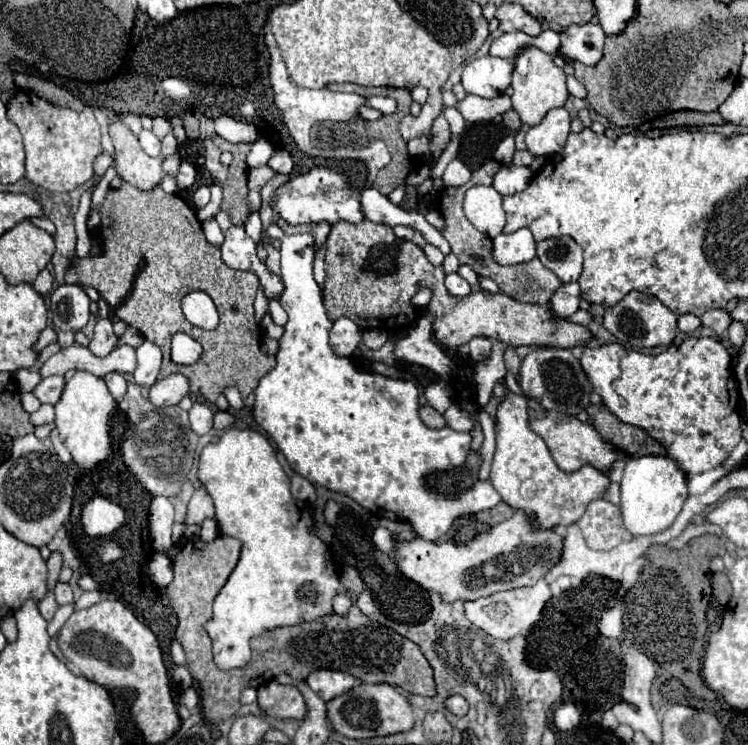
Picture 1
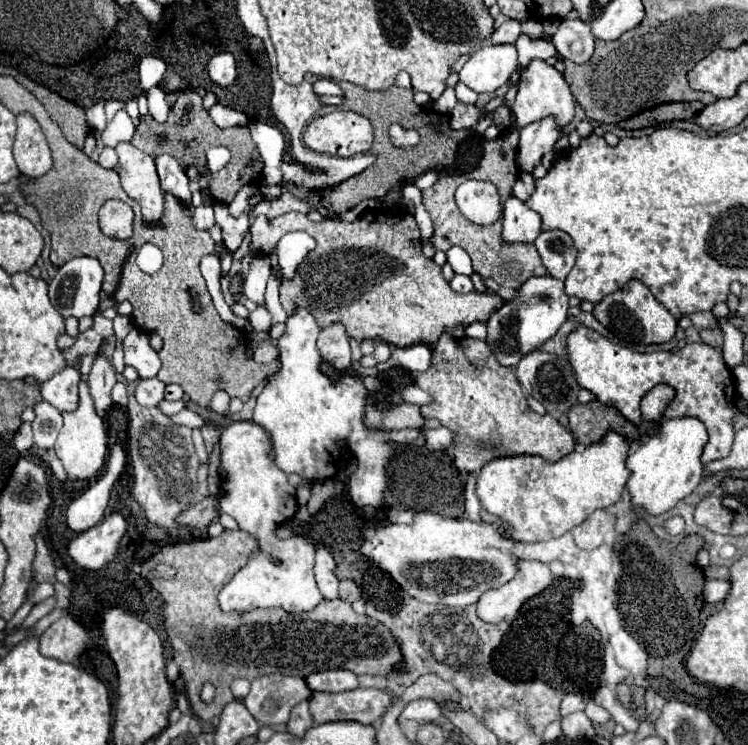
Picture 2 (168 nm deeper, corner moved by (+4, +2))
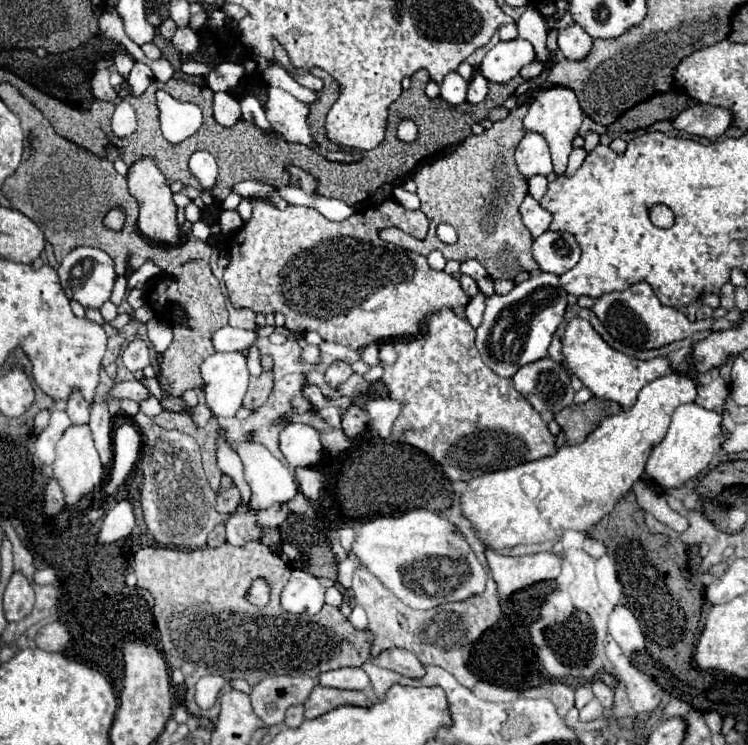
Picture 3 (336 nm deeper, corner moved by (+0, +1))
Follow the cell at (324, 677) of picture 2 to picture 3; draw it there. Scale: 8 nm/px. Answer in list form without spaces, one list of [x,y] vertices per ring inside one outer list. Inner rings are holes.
[[[339,668],[321,674],[319,684],[341,690],[367,690],[371,686],[371,680],[363,672],[363,668]]]

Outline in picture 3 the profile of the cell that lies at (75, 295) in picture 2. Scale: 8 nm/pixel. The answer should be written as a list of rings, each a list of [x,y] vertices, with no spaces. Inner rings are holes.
[[[87,246],[71,250],[63,258],[57,274],[59,274],[61,288],[67,294],[67,298],[77,300],[85,310],[87,308],[101,308],[101,304],[109,300],[111,290],[113,290],[113,282],[117,278],[115,270],[113,270],[113,260],[103,250],[87,248]]]

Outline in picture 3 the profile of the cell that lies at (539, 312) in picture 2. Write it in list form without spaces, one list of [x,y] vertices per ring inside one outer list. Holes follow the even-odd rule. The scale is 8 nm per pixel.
[[[537,272],[529,280],[515,286],[509,294],[493,294],[487,300],[483,324],[477,332],[477,350],[483,362],[499,376],[511,378],[515,372],[535,360],[547,356],[547,348],[553,340],[553,334],[565,320],[567,292],[563,290],[559,276]]]

